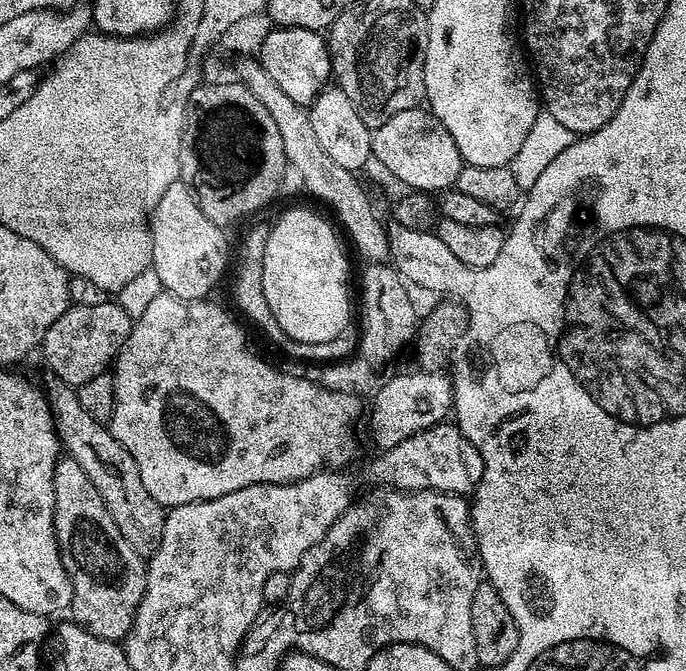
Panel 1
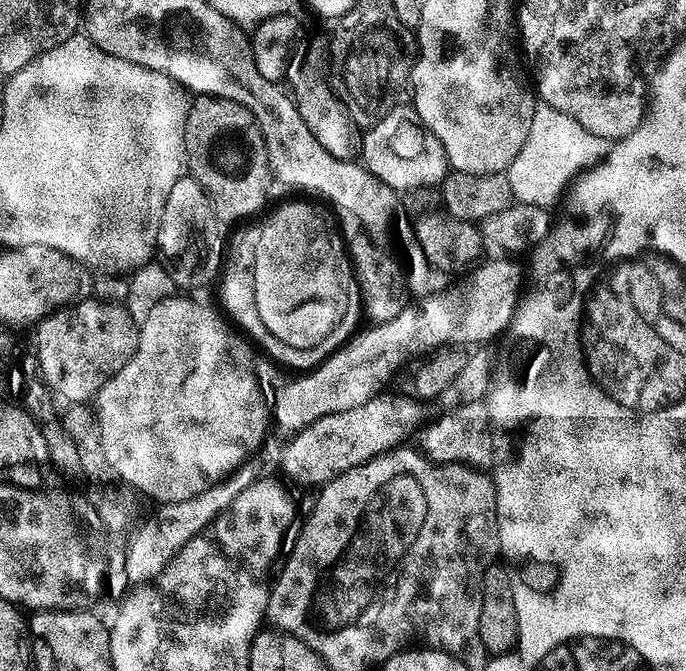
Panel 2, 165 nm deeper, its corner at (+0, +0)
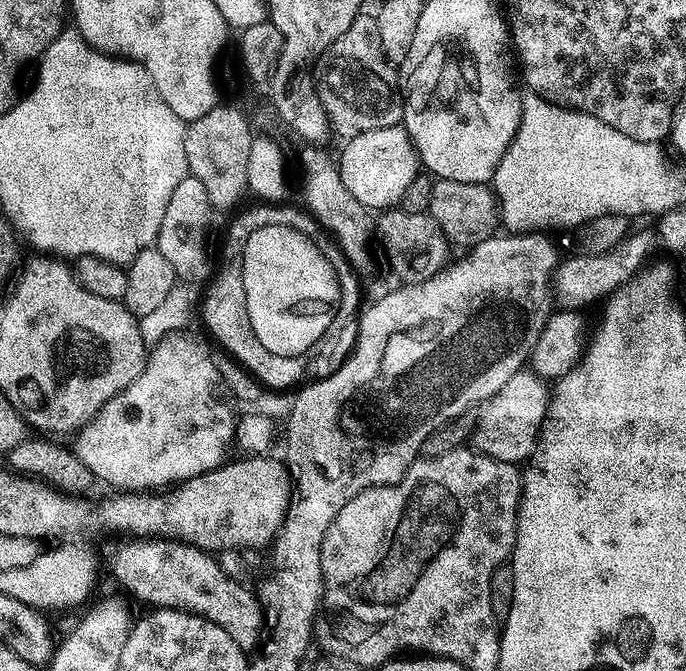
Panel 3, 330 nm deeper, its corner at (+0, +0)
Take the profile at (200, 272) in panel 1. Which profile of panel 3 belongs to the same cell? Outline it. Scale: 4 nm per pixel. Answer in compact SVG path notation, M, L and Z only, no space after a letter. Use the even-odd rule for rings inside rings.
M191 174L182 178L166 206L166 218L162 218L160 233L155 242L162 258L174 266L177 281L200 286L213 275L214 260L208 257L208 219L212 215L214 209L210 198L206 198L202 182L198 182L198 178Z

